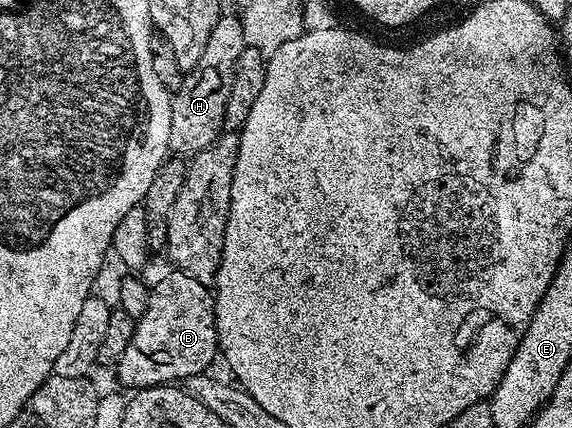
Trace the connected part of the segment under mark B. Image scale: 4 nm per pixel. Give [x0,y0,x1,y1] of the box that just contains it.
[113,269,219,389]

